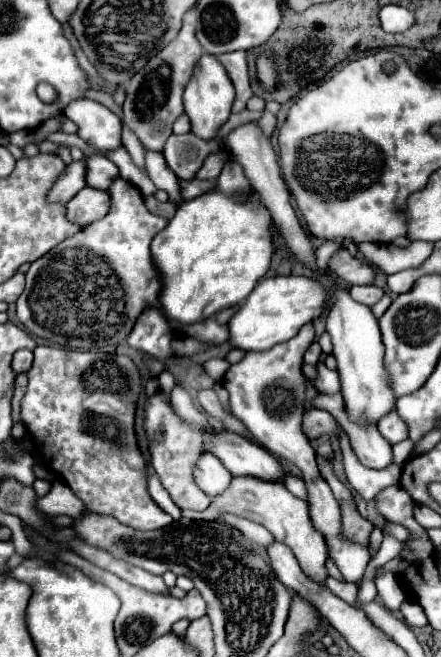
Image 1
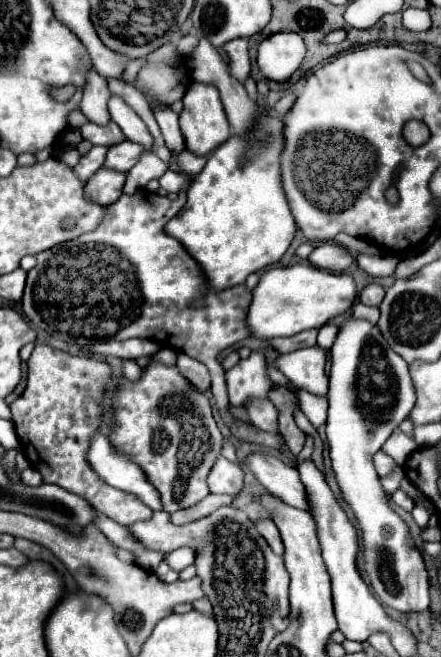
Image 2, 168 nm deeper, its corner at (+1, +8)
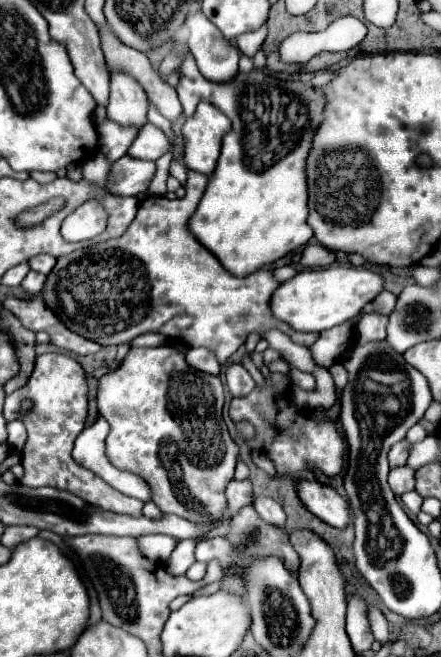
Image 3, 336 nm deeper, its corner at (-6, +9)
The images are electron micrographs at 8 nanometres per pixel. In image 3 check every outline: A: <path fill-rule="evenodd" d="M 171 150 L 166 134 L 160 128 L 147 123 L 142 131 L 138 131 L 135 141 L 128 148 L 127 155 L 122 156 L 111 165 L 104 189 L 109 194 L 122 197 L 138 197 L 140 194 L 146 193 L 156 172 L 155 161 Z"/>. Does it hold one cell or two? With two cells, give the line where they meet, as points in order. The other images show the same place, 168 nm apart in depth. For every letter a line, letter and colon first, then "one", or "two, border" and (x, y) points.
A: two, border (127, 155), (137, 159), (154, 161)

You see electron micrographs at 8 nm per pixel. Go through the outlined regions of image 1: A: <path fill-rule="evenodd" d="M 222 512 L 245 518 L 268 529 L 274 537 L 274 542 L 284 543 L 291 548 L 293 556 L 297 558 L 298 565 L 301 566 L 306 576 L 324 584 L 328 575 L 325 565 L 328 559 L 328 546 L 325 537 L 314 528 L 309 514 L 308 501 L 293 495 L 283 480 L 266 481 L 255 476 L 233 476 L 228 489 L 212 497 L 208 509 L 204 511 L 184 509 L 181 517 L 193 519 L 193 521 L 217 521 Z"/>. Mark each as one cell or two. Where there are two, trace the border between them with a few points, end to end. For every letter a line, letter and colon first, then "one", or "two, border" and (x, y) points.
A: one

